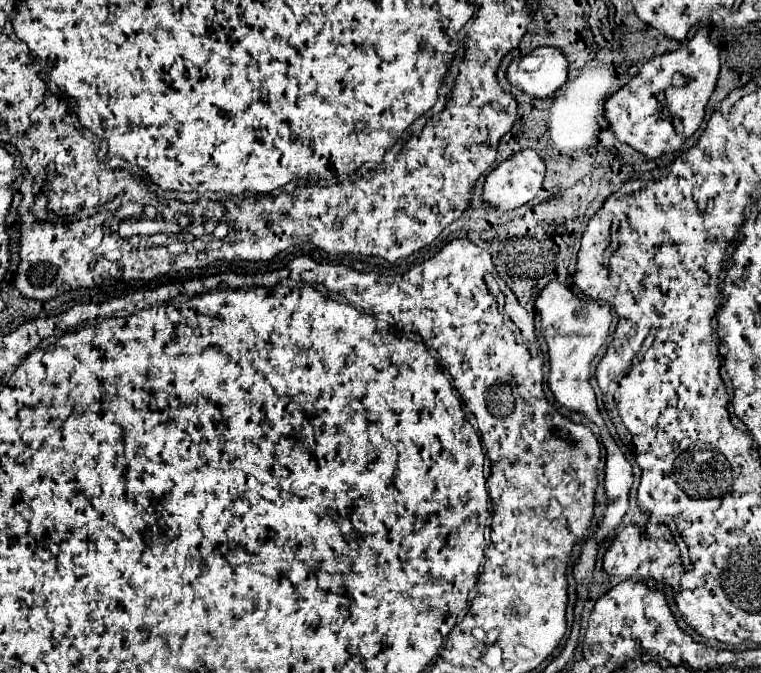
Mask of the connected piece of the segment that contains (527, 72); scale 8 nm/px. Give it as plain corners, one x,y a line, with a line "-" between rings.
538,47
528,55
514,59
506,71
512,87
524,91
530,97
544,99
568,79
568,63
560,49

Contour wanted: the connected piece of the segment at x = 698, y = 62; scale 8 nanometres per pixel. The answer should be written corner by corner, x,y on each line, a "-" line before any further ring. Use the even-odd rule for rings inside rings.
700,29
688,43
674,53
664,53
644,63
640,73
604,105
604,117
616,139
650,161
682,149
684,141
702,125
706,103
716,87
720,61
718,49
708,39
708,31

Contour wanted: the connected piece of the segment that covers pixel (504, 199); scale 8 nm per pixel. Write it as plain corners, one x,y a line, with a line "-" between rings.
526,149
526,151
520,151
520,153
512,155
504,163
500,163
486,177
484,189
482,189
482,197
484,197
484,203
488,203
490,207
494,207
500,213
514,211
514,209
526,205
528,201
532,201
536,197
536,193
542,187
542,181
544,181
544,163
542,163
542,159
538,157
536,151

